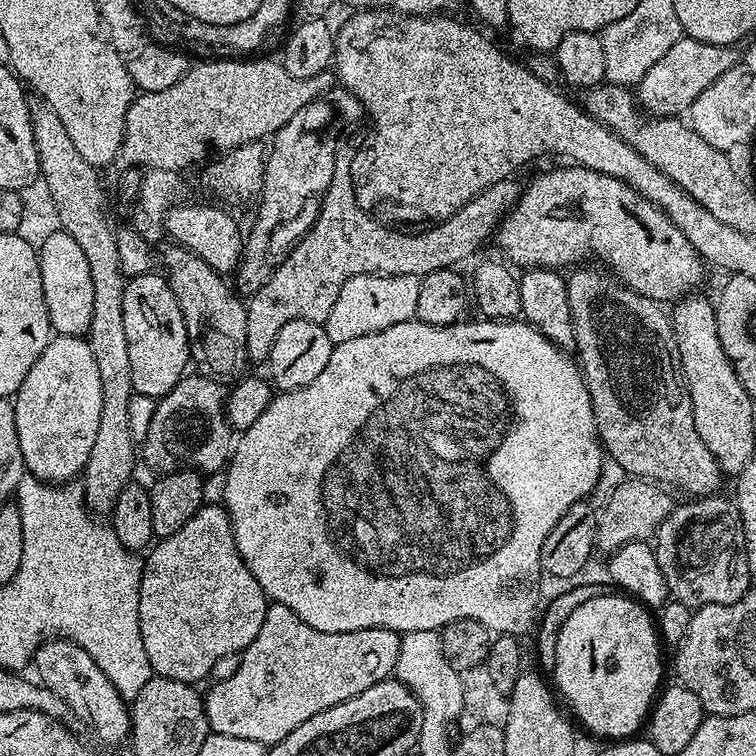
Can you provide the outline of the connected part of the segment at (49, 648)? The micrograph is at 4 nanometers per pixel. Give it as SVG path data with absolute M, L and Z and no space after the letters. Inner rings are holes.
M53 638L45 640L36 650L34 669L38 675L39 683L49 688L74 710L83 722L85 729L93 732L104 744L120 744L129 739L132 730L132 714L129 701L114 690L114 682L98 670L98 662L82 650L72 640Z

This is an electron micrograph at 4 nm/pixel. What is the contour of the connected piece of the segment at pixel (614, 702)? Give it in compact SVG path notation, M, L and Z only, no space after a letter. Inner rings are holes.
M627 594L591 598L578 606L570 618L562 623L562 628L558 631L556 665L550 672L553 677L556 676L561 694L568 699L577 718L589 728L585 728L589 733L597 737L632 738L647 721L661 687L660 648L662 649L662 641L653 613L643 604Z

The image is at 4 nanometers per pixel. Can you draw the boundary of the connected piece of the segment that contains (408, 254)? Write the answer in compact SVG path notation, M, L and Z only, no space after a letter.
M348 146L341 147L340 153L334 162L334 178L330 178L330 186L324 195L324 201L320 207L318 218L314 226L300 241L290 250L288 257L274 270L270 282L262 286L252 296L247 297L246 307L246 350L249 361L267 361L270 350L274 346L274 338L278 338L278 330L286 326L286 322L295 320L309 320L315 324L323 324L324 319L334 307L334 301L338 298L338 290L350 278L355 276L425 276L439 268L451 268L460 266L467 256L472 256L484 243L493 239L494 233L500 226L509 208L520 199L521 185L515 184L515 179L499 180L489 188L470 198L465 205L448 219L433 223L423 230L397 230L387 223L381 222L374 216L369 216L358 206L356 201L356 186L354 183L354 171L352 172L352 152Z

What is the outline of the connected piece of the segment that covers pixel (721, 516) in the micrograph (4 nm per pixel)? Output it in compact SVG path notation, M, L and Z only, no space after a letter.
M717 494L677 503L654 537L658 566L662 566L671 599L693 610L707 604L733 604L750 590L740 512L731 499L722 497Z

